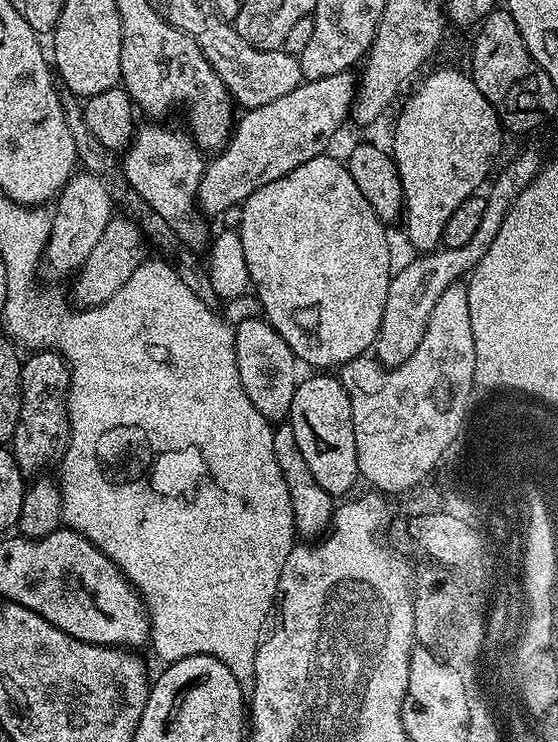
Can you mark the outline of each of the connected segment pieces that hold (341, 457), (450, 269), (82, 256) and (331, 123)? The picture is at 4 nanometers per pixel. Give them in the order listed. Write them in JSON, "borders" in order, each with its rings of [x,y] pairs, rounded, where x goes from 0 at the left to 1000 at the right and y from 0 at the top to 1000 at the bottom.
{"borders":[[[[559,504],[554,512],[539,511],[527,526],[527,542],[513,566],[525,574],[529,594],[570,655],[597,671],[622,670],[645,635],[638,621],[631,543],[608,511],[595,504]]],[[[946,199],[932,205],[903,228],[887,233],[878,252],[871,259],[871,283],[864,287],[864,301],[858,302],[853,314],[842,319],[835,332],[819,334],[797,334],[794,332],[753,344],[738,350],[724,363],[704,371],[699,385],[692,391],[692,407],[685,418],[685,439],[674,451],[670,480],[690,496],[711,496],[749,472],[749,461],[756,461],[756,450],[763,450],[763,439],[771,434],[771,418],[778,418],[778,407],[785,407],[799,385],[806,385],[815,377],[832,377],[846,363],[866,356],[871,337],[878,337],[892,310],[900,306],[900,294],[921,278],[928,261],[961,236],[968,233],[971,214],[957,201]]],[[[143,229],[131,236],[108,263],[100,265],[97,279],[100,286],[97,280],[91,287],[93,309],[86,317],[86,329],[75,341],[75,361],[81,368],[86,365],[93,372],[127,373],[154,353],[154,348],[161,348],[161,337],[168,337],[176,321],[183,321],[183,310],[190,310],[190,305],[201,298],[204,290],[201,259],[176,239]]],[[[625,94],[613,100],[591,100],[591,105],[545,108],[520,127],[505,127],[505,132],[491,132],[491,137],[477,137],[477,143],[446,146],[435,152],[437,158],[425,160],[419,167],[416,185],[409,195],[396,199],[371,217],[366,239],[358,247],[355,280],[360,287],[375,292],[392,292],[416,280],[435,276],[455,256],[470,256],[477,245],[491,245],[520,229],[541,224],[541,218],[556,218],[556,213],[570,213],[590,204],[588,193],[602,183],[602,177],[625,160],[631,139],[638,135],[638,115],[642,102]]]]}

